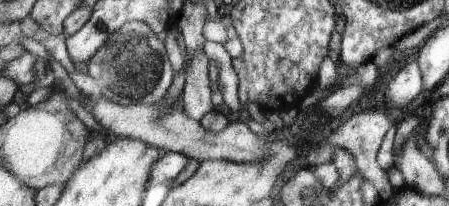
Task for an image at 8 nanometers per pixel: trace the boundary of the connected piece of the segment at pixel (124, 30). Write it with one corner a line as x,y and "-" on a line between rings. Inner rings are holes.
131,21
120,26
87,62
88,76
102,86
103,96
113,102
152,105
173,84
174,68
166,44
146,22

